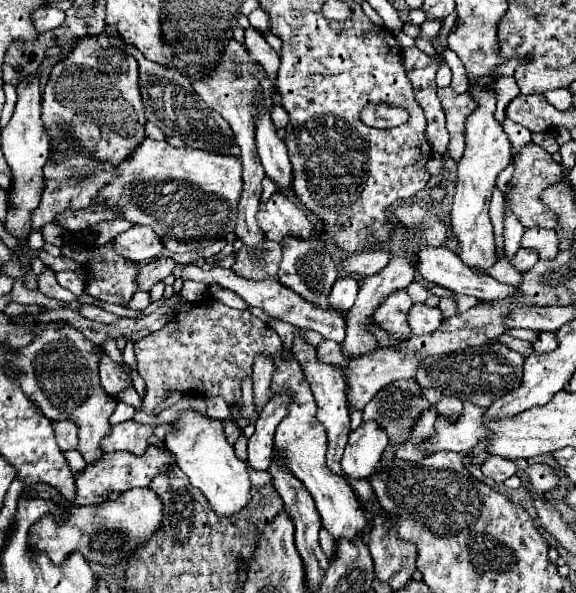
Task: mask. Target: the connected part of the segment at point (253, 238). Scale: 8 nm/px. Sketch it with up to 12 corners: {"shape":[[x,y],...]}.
{"shape":[[234,39],[194,91],[232,127],[244,193],[234,233],[264,243],[256,225],[264,169],[254,141],[254,89],[272,83]]}

